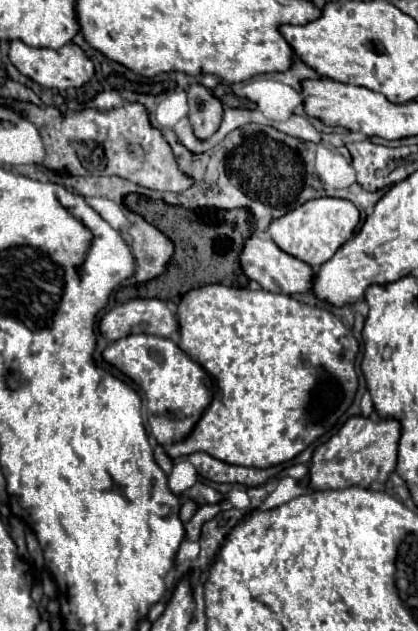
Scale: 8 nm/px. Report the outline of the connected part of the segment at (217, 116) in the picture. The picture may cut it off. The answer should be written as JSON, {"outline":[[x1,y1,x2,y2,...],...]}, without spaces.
{"outline":[[199,83,189,87,187,99,189,99,189,121,193,125,195,137,199,137,201,141,209,139,219,129,223,117,221,101]]}

